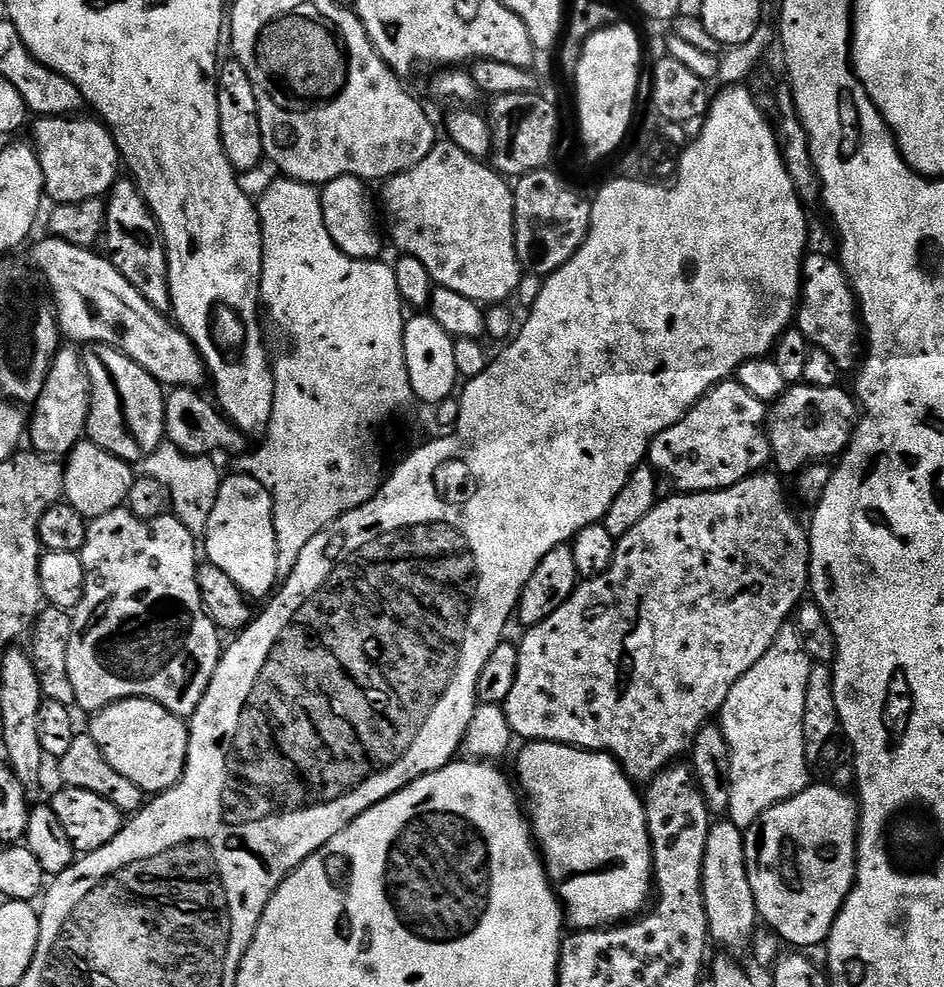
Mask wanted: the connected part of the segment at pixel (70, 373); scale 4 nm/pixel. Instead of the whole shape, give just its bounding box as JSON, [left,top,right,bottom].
[26,346,92,457]

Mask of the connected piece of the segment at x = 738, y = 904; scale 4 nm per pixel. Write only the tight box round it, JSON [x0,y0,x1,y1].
[702,818,758,949]

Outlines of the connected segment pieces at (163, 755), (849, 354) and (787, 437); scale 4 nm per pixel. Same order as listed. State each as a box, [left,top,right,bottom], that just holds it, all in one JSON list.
[[90,700,188,794],[798,256,862,370],[768,383,858,474]]

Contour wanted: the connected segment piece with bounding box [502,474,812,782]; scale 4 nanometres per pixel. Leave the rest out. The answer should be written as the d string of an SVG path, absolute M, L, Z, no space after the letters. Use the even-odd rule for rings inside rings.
M768 474L747 476L742 482L738 482L729 488L719 488L717 492L686 492L675 494L676 496L668 496L665 500L663 497L650 510L650 514L646 514L646 518L642 518L642 522L638 522L638 526L634 526L634 530L630 530L625 536L617 539L614 562L610 566L610 570L606 570L606 574L577 584L575 590L570 594L570 598L566 602L562 602L562 606L558 606L558 610L554 610L554 614L550 614L550 618L531 625L525 631L528 633L521 640L518 640L518 674L514 678L514 687L512 687L510 694L505 698L502 705L506 714L506 722L510 722L513 737L520 739L521 736L521 741L524 742L541 740L542 742L554 742L555 744L569 744L571 748L583 748L586 752L604 752L607 756L613 756L619 762L628 779L633 782L652 781L655 776L659 775L673 762L679 761L683 757L680 756L683 752L685 755L691 749L696 735L719 713L720 707L726 702L726 694L730 694L730 690L734 690L734 682L738 682L738 678L742 678L742 674L746 674L746 670L750 670L750 666L754 666L758 662L758 658L762 658L762 654L766 654L766 650L770 650L774 638L778 638L778 634L789 623L790 617L800 607L810 588L812 542L809 533L806 531L805 525L804 528L800 525L799 518L788 509L788 500L784 497L783 486L780 485L779 478L781 479L781 477L779 475L776 475L777 477L764 475Z

